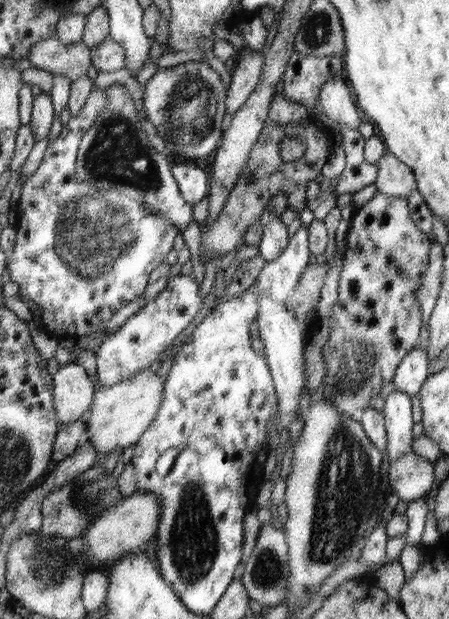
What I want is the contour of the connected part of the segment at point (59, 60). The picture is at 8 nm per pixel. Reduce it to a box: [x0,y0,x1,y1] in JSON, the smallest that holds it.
[27,32,92,82]

